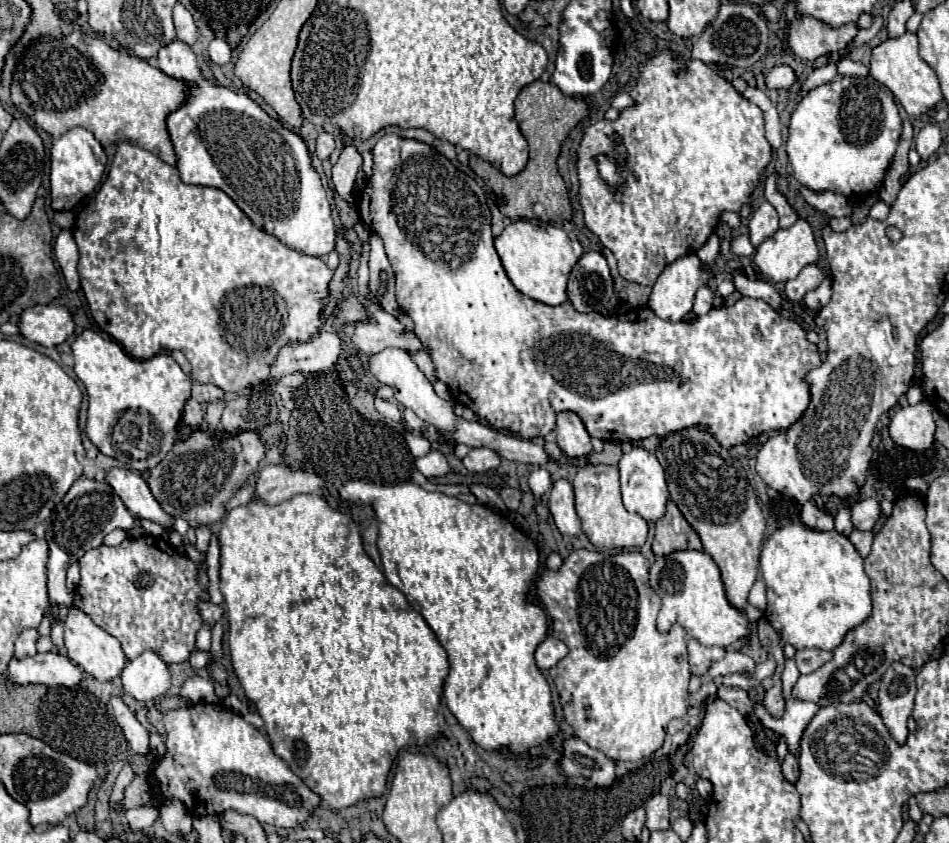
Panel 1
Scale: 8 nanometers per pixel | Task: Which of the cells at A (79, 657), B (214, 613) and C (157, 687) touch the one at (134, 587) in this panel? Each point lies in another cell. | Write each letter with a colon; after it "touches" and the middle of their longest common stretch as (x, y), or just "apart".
A: touches (102, 629)
B: touches (199, 610)
C: touches (154, 652)

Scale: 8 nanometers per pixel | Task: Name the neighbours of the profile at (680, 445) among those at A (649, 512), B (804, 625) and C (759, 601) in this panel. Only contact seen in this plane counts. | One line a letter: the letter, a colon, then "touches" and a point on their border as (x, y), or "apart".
A: touches (664, 474)
B: touches (760, 553)
C: touches (750, 589)

